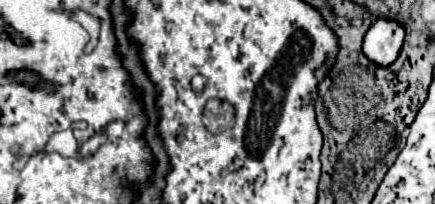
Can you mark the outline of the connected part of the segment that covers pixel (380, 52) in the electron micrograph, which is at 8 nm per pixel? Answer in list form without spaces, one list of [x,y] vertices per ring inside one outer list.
[[[378,17],[364,35],[364,55],[376,65],[390,65],[398,57],[404,41],[404,27],[386,17]]]

